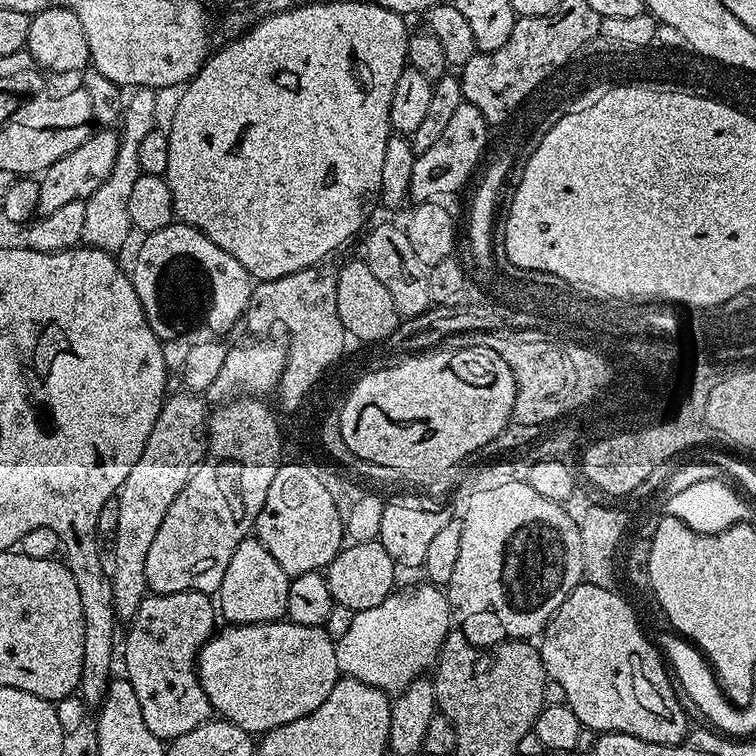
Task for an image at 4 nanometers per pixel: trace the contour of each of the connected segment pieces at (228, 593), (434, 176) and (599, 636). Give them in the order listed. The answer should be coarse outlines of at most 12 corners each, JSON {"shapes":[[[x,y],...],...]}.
{"shapes":[[[255,538],[222,574],[229,625],[285,619],[286,570]],[[462,102],[417,155],[409,197],[454,195],[481,167],[490,127]],[[582,582],[538,644],[593,733],[683,744],[660,649],[617,592]]]}

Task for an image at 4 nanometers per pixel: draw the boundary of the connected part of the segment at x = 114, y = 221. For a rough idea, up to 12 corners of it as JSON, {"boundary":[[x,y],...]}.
{"boundary":[[132,88],[110,178],[84,201],[82,241],[119,253],[133,235],[138,150],[157,127],[154,88]]}

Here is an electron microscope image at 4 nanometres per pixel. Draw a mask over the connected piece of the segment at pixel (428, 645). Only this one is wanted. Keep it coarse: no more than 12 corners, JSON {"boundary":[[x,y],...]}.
{"boundary":[[437,585],[356,613],[344,676],[399,694],[435,665],[454,609]]}

